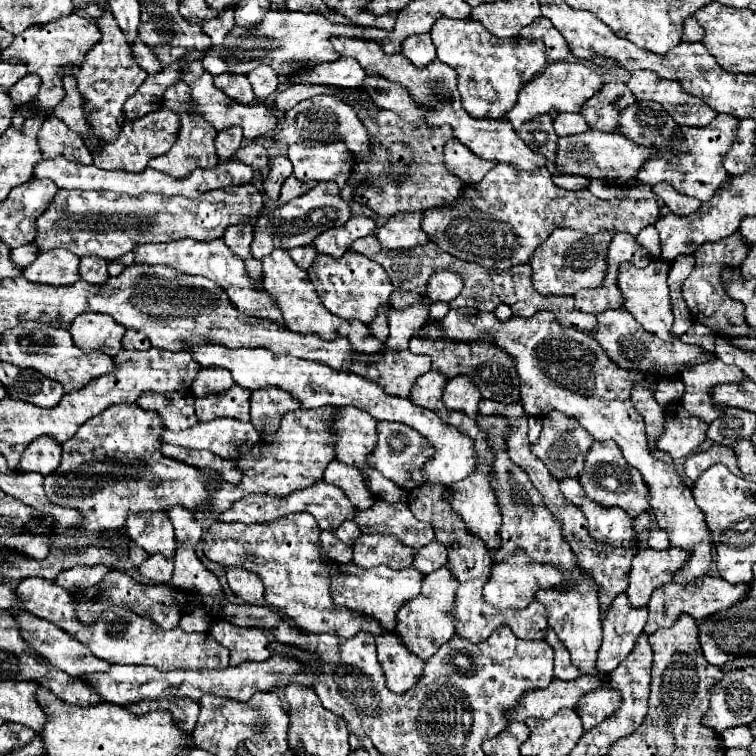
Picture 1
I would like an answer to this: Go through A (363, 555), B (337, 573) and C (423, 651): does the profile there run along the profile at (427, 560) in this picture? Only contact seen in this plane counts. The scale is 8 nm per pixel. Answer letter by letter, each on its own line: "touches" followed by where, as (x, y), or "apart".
A: touches (413, 558)
B: touches (418, 570)
C: touches (435, 570)

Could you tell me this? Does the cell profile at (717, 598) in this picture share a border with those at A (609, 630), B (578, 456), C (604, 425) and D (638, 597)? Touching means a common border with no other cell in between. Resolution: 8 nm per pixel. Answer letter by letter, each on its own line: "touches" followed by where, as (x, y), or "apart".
A: touches (646, 619)
B: apart
C: touches (692, 582)
D: touches (656, 588)

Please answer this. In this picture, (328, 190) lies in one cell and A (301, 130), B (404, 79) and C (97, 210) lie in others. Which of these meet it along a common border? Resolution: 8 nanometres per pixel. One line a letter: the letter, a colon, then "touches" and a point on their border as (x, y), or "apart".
A: apart
B: apart
C: touches (258, 219)

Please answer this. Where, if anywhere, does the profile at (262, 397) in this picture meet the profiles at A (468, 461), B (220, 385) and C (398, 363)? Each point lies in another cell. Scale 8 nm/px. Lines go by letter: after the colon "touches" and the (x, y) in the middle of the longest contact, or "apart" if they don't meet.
A: touches (283, 391)
B: apart
C: apart

